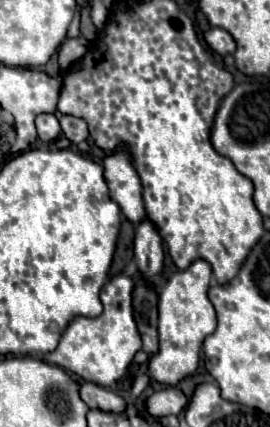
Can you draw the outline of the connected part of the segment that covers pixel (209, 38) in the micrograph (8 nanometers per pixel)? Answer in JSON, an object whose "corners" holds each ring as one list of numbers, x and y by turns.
{"corners":[[210,28,206,34,204,34,204,42,220,56,226,56,226,54,232,54,236,50,236,42,234,38,222,30,222,28]]}

